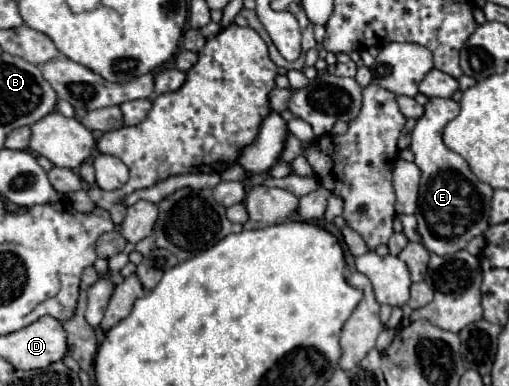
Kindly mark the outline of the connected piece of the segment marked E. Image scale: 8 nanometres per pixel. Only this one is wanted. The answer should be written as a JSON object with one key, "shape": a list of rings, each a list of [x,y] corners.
{"shape":[[[431,98],[425,106],[425,114],[417,120],[415,130],[411,132],[411,150],[415,154],[415,164],[421,170],[421,190],[419,190],[419,208],[415,212],[417,216],[417,232],[423,238],[423,246],[437,254],[437,256],[451,256],[459,250],[465,250],[465,246],[485,234],[485,230],[489,228],[489,214],[491,214],[491,196],[493,196],[493,188],[485,182],[481,182],[467,166],[467,162],[451,152],[445,144],[443,144],[443,128],[459,114],[459,104],[451,98]]]}

